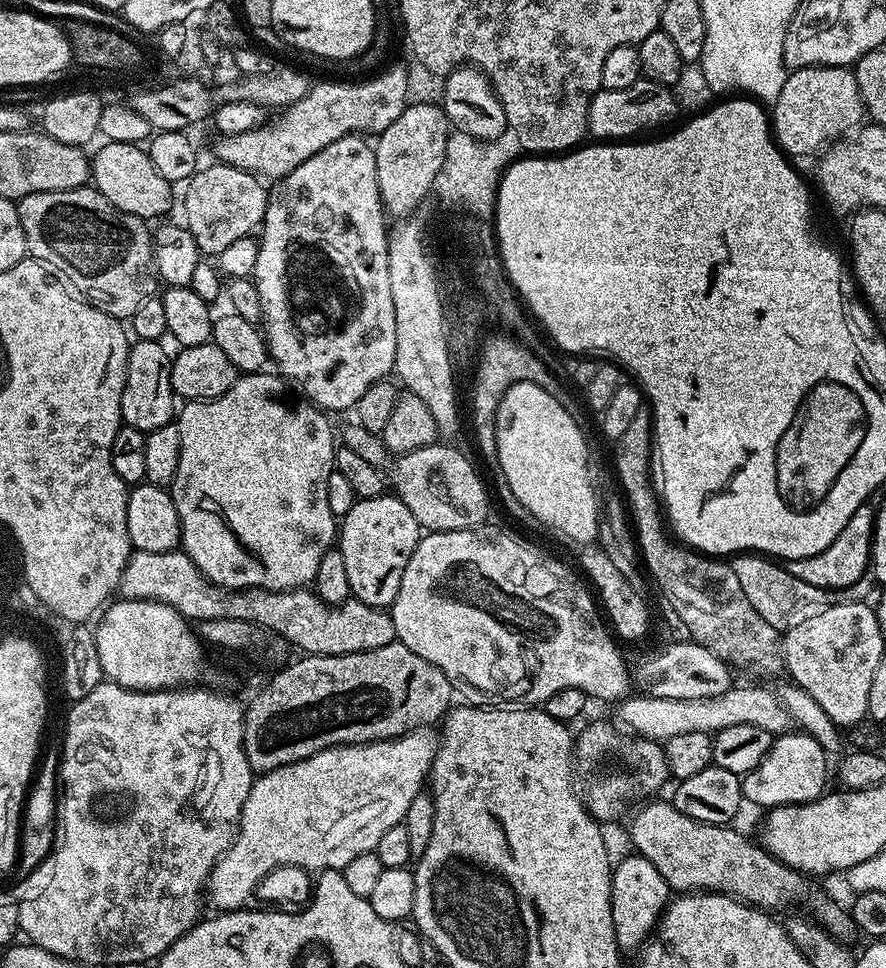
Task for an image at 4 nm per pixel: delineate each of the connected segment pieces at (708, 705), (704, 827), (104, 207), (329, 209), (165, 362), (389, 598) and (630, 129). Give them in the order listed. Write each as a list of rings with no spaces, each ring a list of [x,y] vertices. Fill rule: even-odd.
[[[730,686],[721,696],[711,696],[701,700],[675,700],[674,698],[658,698],[647,694],[632,694],[627,700],[619,701],[619,723],[629,733],[644,736],[648,740],[663,742],[674,738],[674,734],[694,734],[707,732],[715,734],[726,726],[758,726],[773,734],[787,733],[794,721],[782,706],[779,695],[768,688],[736,688]]]
[[[649,799],[631,813],[628,836],[636,847],[633,849],[654,862],[658,874],[666,878],[673,893],[723,892],[726,896],[735,896],[754,908],[765,910],[805,904],[812,919],[837,940],[847,941],[848,935],[853,935],[849,909],[831,900],[826,893],[819,892],[807,875],[783,864],[753,837],[752,841],[750,837],[743,836],[736,826],[698,822],[683,816],[667,799],[660,799]]]
[[[95,187],[30,194],[18,201],[16,209],[28,247],[27,255],[31,259],[41,260],[77,293],[106,314],[121,322],[127,321],[134,314],[134,310],[142,306],[142,302],[157,295],[158,277],[152,257],[152,232],[149,225],[134,214],[126,214],[110,206],[110,202],[106,202],[106,198],[102,198],[102,194]]]
[[[360,134],[347,136],[346,138],[338,138],[338,142],[330,142],[330,146],[326,146],[322,150],[318,150],[318,154],[306,158],[306,162],[302,162],[302,166],[298,166],[290,174],[279,177],[279,179],[273,183],[276,185],[270,188],[268,192],[266,214],[264,215],[262,231],[258,236],[260,249],[258,250],[258,262],[256,263],[254,276],[256,289],[260,295],[262,310],[264,311],[262,331],[268,345],[268,355],[271,363],[273,365],[276,363],[275,371],[283,376],[285,381],[291,382],[293,385],[296,383],[297,386],[305,392],[301,393],[303,393],[311,403],[328,414],[340,412],[343,408],[348,408],[348,410],[355,409],[358,398],[362,398],[362,394],[366,394],[366,390],[370,390],[370,386],[374,386],[374,382],[385,379],[396,366],[396,319],[394,318],[394,297],[390,295],[390,270],[388,269],[388,238],[390,228],[389,225],[384,225],[386,213],[384,204],[380,200],[380,191],[378,190],[378,182],[376,181],[376,149],[371,143],[367,144],[364,140],[367,139]],[[300,238],[302,238],[302,240],[316,240],[316,242],[318,242],[318,240],[332,240],[332,246],[330,246],[330,242],[328,242],[328,246],[326,246],[328,250],[336,250],[336,254],[338,254],[338,250],[346,250],[346,254],[338,254],[338,256],[348,256],[348,264],[354,264],[354,262],[356,262],[356,268],[362,268],[362,270],[356,270],[356,272],[360,272],[362,284],[366,284],[366,300],[364,300],[364,302],[350,303],[350,306],[347,307],[347,313],[352,314],[351,323],[348,325],[348,328],[345,328],[344,332],[340,332],[339,335],[302,338],[302,336],[298,334],[297,327],[291,325],[291,319],[288,316],[288,312],[286,312],[286,304],[284,304],[285,293],[282,292],[282,288],[280,288],[280,274],[284,274],[284,252],[286,252],[286,248],[288,248],[288,242],[294,242],[294,240],[300,240]]]
[[[136,340],[128,350],[120,418],[124,424],[134,426],[134,430],[145,434],[173,423],[178,412],[178,397],[170,382],[170,352],[164,346],[159,340]]]
[[[385,494],[365,500],[357,499],[356,505],[338,524],[338,551],[342,554],[342,562],[346,562],[346,579],[350,582],[352,596],[366,602],[366,606],[391,609],[398,594],[398,586],[402,586],[406,562],[410,562],[410,554],[414,554],[421,535],[420,523],[416,521],[414,514],[410,514],[410,510],[401,502],[399,496]]]
[[[641,78],[626,90],[603,89],[593,96],[588,107],[588,132],[600,142],[624,142],[636,138],[647,128],[656,128],[678,113],[675,91],[669,85]]]

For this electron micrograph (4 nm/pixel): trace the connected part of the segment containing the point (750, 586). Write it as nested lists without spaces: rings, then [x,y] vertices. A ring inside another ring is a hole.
[[[740,554],[731,561],[734,574],[738,574],[738,583],[741,584],[746,598],[750,598],[750,606],[770,622],[777,630],[787,630],[807,622],[830,610],[835,604],[847,604],[853,599],[852,588],[819,588],[810,586],[810,582],[802,582],[802,578],[794,578],[787,567],[781,566],[775,559],[765,558],[760,554]]]

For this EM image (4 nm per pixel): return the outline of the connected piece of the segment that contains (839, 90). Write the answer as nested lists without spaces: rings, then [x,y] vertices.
[[[798,68],[789,71],[786,82],[782,86],[782,94],[778,94],[775,104],[770,108],[770,127],[773,137],[781,149],[789,157],[812,156],[823,153],[837,140],[855,133],[865,123],[866,113],[860,87],[856,81],[855,71],[847,68]]]

